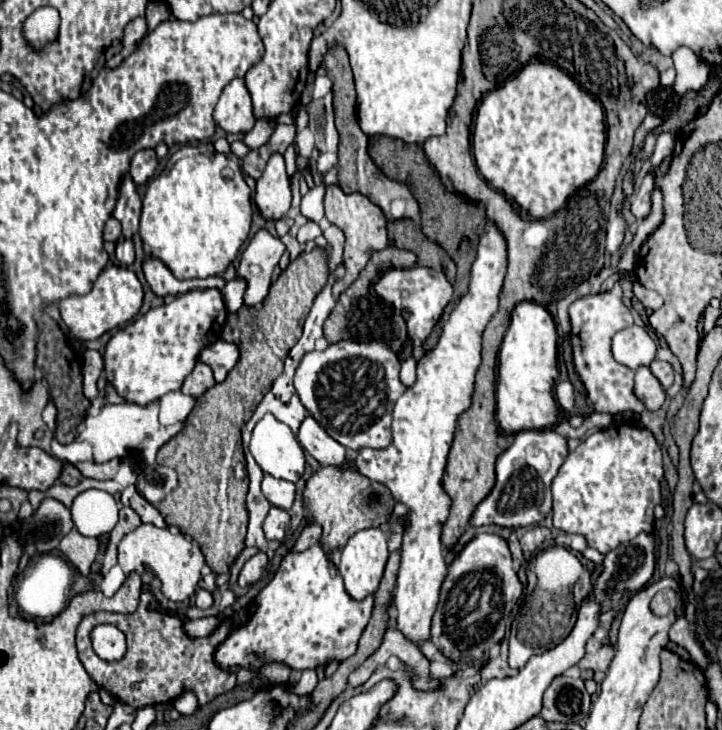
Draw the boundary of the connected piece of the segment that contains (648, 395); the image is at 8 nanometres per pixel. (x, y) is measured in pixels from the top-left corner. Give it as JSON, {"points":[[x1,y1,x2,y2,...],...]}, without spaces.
{"points":[[645,365,635,371,635,395,639,401,645,403,645,407,649,411,661,409,661,405,665,401,665,391,663,391,659,379]]}

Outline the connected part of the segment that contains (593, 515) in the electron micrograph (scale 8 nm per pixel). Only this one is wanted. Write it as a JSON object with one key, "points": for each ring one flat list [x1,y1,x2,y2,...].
{"points":[[617,425,601,429,587,437,575,451,571,451,551,483,553,491,553,527,565,533,579,533,587,539,589,547,609,553,625,541,635,539,639,533,653,531,653,509,662,502,661,447,645,427]]}

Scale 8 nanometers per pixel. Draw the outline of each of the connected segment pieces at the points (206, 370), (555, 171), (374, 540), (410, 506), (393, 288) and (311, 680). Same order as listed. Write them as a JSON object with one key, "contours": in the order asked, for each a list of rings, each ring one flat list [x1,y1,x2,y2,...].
{"contours":[[[197,361,195,369,189,373,189,377,185,379,185,385,183,385,183,393,191,395,191,397,199,397,203,395,207,389,211,389,215,385,215,379,213,379,213,371,209,365]],[[531,59,519,71,519,75,515,79,507,81,499,89,493,89,491,93,487,93,477,109,477,119,475,119,475,129,473,129,473,157,475,157,477,169,479,169,481,177,489,183,489,187,493,187,495,191,503,191,503,195,507,199,515,201,519,205,519,209,523,209,531,217,549,217,551,213,559,211,559,207,563,207,563,203,569,199,569,195,573,195,583,183,589,183,599,173,599,167,603,163,603,149,605,149,605,121,603,121,603,107,599,105,599,101,595,101,585,89,581,89,575,83,575,79,571,75,567,75,563,69,559,69,551,63,543,63,539,59]],[[369,527,357,531,341,549,339,573,347,593,353,599,365,599,377,591,387,559,387,535,381,529]],[[489,227,477,247,467,295,461,297,453,309,435,349,417,361,415,385,405,389,395,403,391,425,393,443,387,449,359,449,355,457,359,473,385,485,393,499,407,507,407,525,401,543,401,563,393,603,397,609,397,629,415,643,429,639,431,617,439,601,441,583,447,575,441,529,447,521,451,499,443,489,443,473,455,433,455,419,471,405,475,371,481,363,481,333,497,311,497,297,505,271,505,239,495,227]],[[413,267,413,269,389,269,377,283,375,283,375,293,379,297,383,297,385,301,389,301,391,305,395,305,397,309,405,309,409,313,407,317,407,329,413,341,413,349,415,349,415,357,421,357,423,351,423,343,429,337,429,333,433,331,435,323,439,321,439,317,443,315,445,305,451,301,453,297,453,287,451,283,445,279,445,275,441,271,435,269,427,269,427,267]],[[305,669,301,679,295,683,295,687,291,691,295,695,299,695,299,697,305,697,305,695,309,695,315,689,315,685,317,685,317,673,313,669]]]}

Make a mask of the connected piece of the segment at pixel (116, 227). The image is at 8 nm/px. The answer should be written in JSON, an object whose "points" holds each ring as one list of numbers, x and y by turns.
{"points":[[109,217,105,223,105,231,103,231,103,239,105,241,117,241,121,237,121,223,115,217]]}

